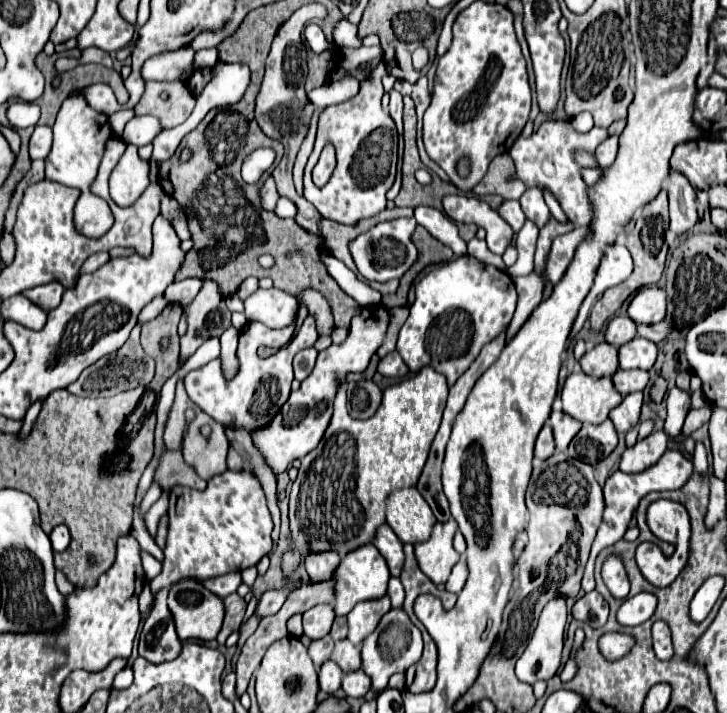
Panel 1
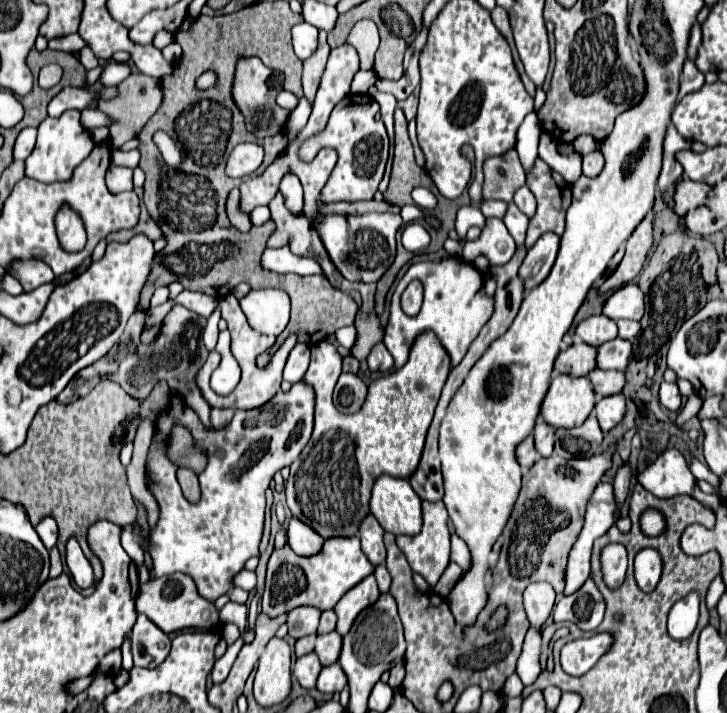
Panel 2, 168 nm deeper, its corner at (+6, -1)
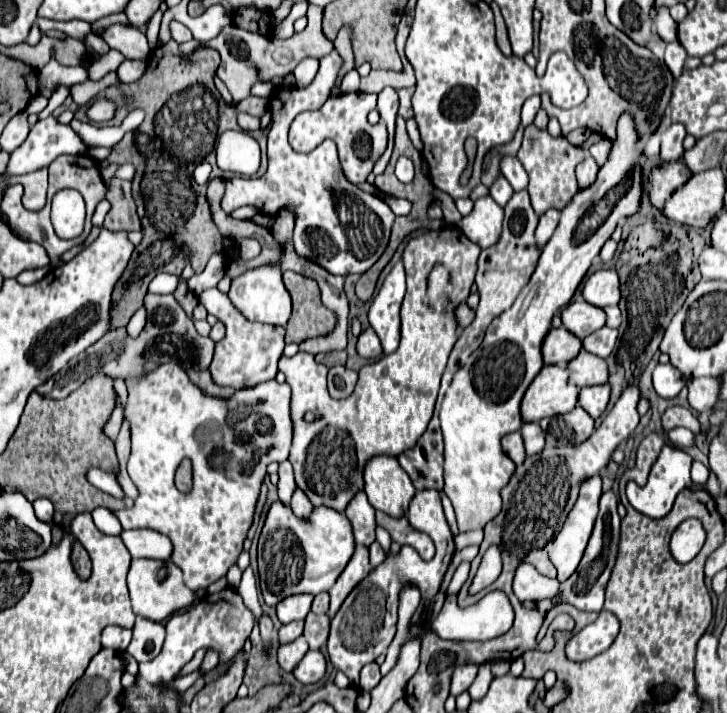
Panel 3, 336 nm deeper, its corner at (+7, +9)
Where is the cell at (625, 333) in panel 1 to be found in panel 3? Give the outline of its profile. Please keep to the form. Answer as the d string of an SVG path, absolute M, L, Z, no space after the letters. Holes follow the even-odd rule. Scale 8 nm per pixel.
M576 300L562 310L562 322L564 328L568 328L572 334L576 334L578 338L586 338L606 324L606 312L588 304L586 300Z

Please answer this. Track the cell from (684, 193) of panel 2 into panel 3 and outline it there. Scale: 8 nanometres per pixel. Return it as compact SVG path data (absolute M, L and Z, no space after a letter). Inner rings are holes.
M682 160L668 162L668 164L654 168L650 174L650 190L648 190L652 204L662 210L666 206L666 200L680 186L684 186L688 182L688 178L692 178L692 172L688 170L688 166L684 166Z

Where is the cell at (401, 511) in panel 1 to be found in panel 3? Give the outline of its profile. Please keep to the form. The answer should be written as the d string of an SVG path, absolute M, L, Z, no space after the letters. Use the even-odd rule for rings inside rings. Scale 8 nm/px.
M376 456L364 468L364 492L376 510L392 518L402 518L414 498L414 486L396 458Z

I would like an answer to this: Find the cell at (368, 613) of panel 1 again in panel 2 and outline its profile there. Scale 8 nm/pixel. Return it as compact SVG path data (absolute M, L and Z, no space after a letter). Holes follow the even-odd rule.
M365 576L365 580L361 580L361 584L357 584L357 588L351 588L349 592L345 592L345 596L339 600L335 612L337 612L337 632L343 636L349 632L353 620L357 618L357 614L367 608L369 604L373 604L373 600L379 598L379 588L375 582L375 576Z

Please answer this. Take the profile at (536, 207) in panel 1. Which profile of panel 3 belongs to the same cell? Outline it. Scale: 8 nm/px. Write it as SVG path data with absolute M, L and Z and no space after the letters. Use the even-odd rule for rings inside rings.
M504 158L504 162L502 162L500 168L502 168L504 178L510 182L510 186L512 186L516 192L528 188L528 174L526 174L526 170L520 166L518 158Z

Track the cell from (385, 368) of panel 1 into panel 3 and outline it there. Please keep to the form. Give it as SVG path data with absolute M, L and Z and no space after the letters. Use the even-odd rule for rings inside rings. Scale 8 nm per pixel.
M372 328L364 330L358 336L358 354L364 356L364 358L370 358L370 360L378 360L384 354L380 338L378 338L378 334Z

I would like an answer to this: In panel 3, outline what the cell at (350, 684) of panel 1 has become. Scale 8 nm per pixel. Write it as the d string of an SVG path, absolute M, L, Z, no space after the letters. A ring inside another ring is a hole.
M310 650L302 658L300 666L296 666L296 670L294 670L294 676L302 684L316 684L324 678L324 674L326 674L326 656L322 652L314 652L314 650Z

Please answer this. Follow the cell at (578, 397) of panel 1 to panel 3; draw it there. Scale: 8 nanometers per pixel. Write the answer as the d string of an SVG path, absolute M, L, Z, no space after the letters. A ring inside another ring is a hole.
M544 366L522 400L522 420L538 422L546 416L566 414L576 408L580 390L568 380L564 366Z

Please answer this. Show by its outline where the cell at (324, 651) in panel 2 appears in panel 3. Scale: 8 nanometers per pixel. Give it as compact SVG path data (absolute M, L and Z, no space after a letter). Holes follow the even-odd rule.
M308 614L304 636L310 644L310 650L320 650L326 646L330 634L330 616L328 614Z

